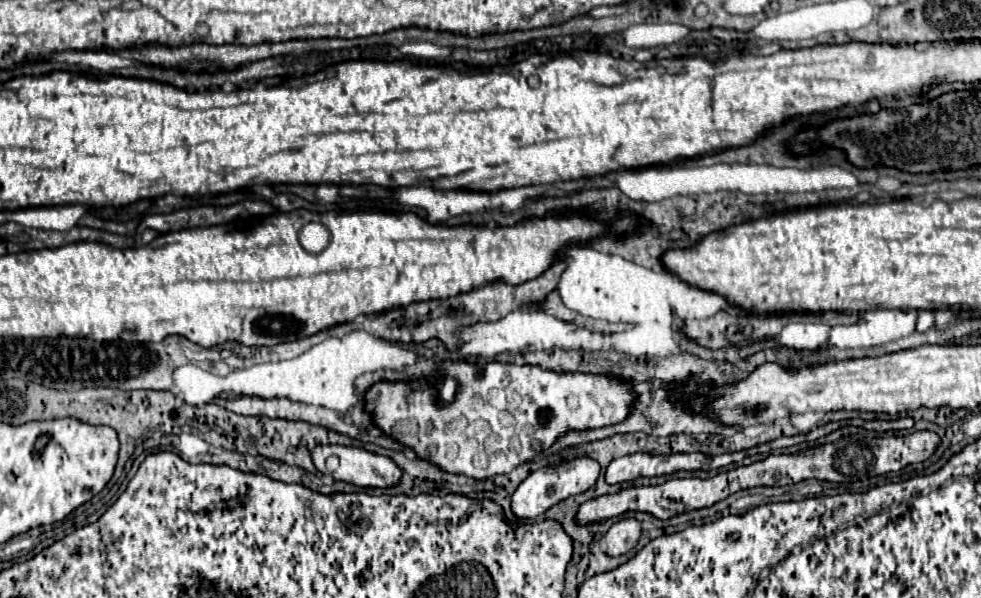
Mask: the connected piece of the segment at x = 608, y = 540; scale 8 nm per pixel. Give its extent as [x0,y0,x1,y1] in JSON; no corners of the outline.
[605,518,641,556]

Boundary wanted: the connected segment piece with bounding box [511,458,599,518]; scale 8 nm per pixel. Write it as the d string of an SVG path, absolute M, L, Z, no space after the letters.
M575 458L569 462L561 462L557 466L539 468L535 472L531 472L521 482L521 486L515 490L513 500L511 500L511 508L513 508L515 516L519 516L519 518L537 518L545 510L555 506L557 502L561 502L573 494L581 494L587 488L595 486L597 476L599 476L599 462L593 458Z

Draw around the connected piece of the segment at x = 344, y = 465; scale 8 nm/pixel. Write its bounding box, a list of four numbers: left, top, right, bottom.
[311,446,399,488]

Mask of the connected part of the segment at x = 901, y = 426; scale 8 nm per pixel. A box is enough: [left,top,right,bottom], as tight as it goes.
[885,416,913,430]

